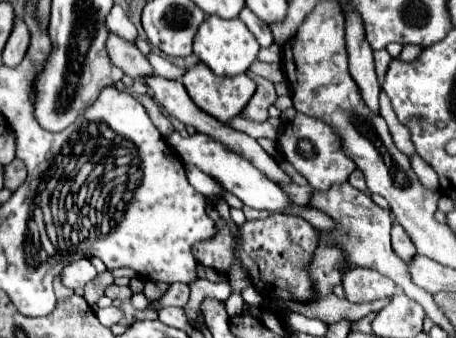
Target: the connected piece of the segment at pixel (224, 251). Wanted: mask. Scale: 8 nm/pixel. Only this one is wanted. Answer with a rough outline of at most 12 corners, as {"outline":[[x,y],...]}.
{"outline":[[215,207],[215,239],[195,243],[197,263],[227,273],[233,263],[233,237]]}

